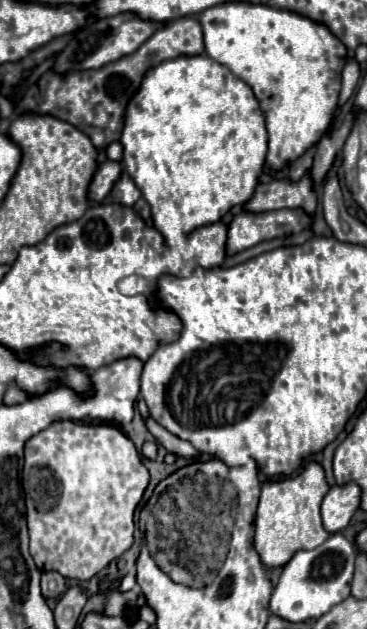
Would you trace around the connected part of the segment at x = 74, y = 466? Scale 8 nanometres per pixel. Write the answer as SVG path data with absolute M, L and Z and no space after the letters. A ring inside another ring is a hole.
M54 422L26 442L22 486L26 494L26 518L30 530L30 554L42 572L58 572L64 578L90 580L134 542L134 510L148 486L148 470L140 462L132 440L116 426L90 426L80 422Z

